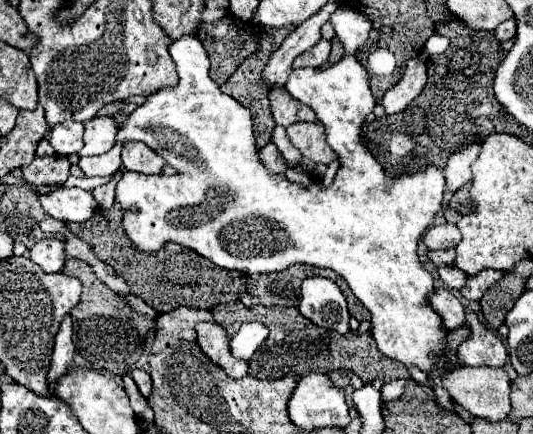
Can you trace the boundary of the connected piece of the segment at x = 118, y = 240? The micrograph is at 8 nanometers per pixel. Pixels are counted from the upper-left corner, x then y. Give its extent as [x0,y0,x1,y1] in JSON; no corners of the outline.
[69,204,245,312]

